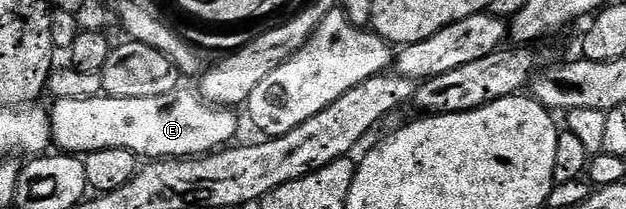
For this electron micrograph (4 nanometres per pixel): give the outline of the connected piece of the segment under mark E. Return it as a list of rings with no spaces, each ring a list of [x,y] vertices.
[[[175,89],[160,97],[143,99],[59,99],[48,111],[50,138],[59,152],[75,157],[100,149],[128,149],[146,161],[201,157],[233,144],[238,131],[235,112],[211,105],[190,91]]]

